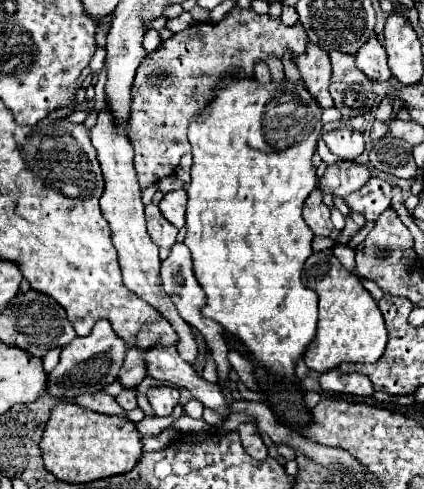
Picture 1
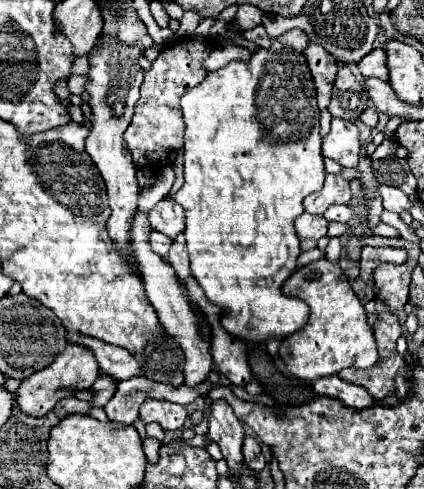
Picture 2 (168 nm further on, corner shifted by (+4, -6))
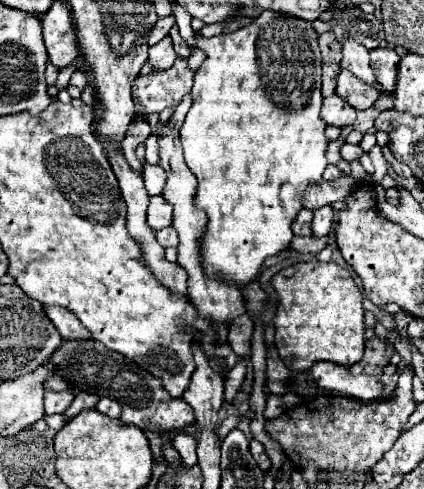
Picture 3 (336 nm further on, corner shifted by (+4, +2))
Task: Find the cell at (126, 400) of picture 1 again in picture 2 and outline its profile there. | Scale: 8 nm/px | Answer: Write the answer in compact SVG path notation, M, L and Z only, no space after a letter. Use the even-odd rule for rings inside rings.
M222 374L220 384L205 381L193 388L185 384L175 388L171 384L154 382L154 380L148 380L144 376L138 376L138 378L118 382L118 390L116 390L114 398L104 406L104 412L106 412L108 420L112 420L112 422L132 424L138 418L140 404L148 398L165 399L187 406L194 402L198 396L207 396L214 386L232 387L232 383Z

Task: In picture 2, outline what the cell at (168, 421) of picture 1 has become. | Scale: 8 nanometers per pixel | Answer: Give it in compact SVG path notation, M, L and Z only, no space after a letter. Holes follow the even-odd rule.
M144 438L142 446L144 446L144 454L146 454L148 462L156 462L158 460L158 448L162 446L162 442L156 438Z

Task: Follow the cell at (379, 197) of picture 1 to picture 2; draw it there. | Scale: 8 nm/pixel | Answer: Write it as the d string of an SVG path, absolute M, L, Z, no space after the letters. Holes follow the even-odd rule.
M336 204L324 212L324 218L336 220L336 222L350 222L356 214L358 214L356 208L352 208L350 204Z

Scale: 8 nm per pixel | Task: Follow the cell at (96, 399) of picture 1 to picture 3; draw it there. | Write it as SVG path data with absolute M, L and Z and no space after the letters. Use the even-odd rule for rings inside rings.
M46 392L44 410L46 414L62 414L72 402L72 392Z

